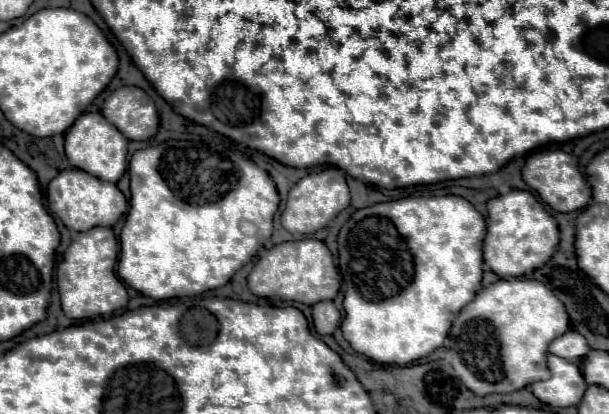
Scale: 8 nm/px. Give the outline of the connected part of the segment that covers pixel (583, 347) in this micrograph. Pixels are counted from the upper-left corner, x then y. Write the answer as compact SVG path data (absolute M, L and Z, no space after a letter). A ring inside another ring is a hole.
M569 330L567 334L555 338L549 344L549 352L551 354L555 354L559 358L565 358L565 360L569 360L573 364L579 364L587 356L589 350L591 348L589 348L587 340L579 332L575 332L575 330Z

